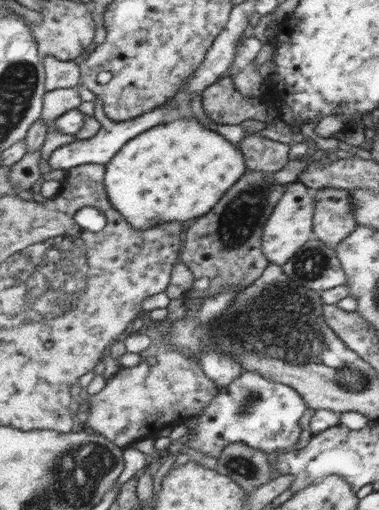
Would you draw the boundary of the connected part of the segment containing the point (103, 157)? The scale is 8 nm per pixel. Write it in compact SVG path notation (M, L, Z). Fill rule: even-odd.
M94 99L93 103L93 122L95 128L92 136L88 139L78 139L75 142L70 142L70 144L64 144L64 146L56 148L56 150L50 154L48 159L48 166L50 166L51 169L64 170L84 164L108 164L108 161L114 157L114 154L116 154L116 152L120 150L120 147L126 144L128 140L134 138L134 136L140 135L140 133L145 132L145 130L148 130L153 126L166 123L169 120L169 117L176 117L174 112L178 110L176 107L168 109L166 104L164 104L144 115L140 115L140 117L130 119L130 121L111 122L106 115L104 115L102 106L100 106L100 100Z

